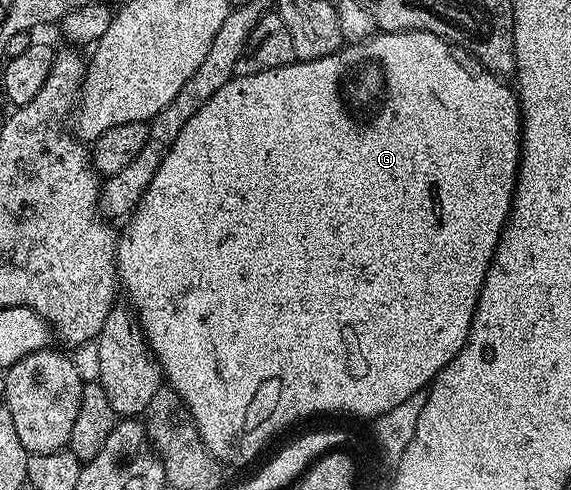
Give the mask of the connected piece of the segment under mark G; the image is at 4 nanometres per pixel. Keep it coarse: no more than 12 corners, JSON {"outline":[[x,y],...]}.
{"outline":[[441,38],[234,76],[117,280],[218,462],[467,343],[521,104]]}

